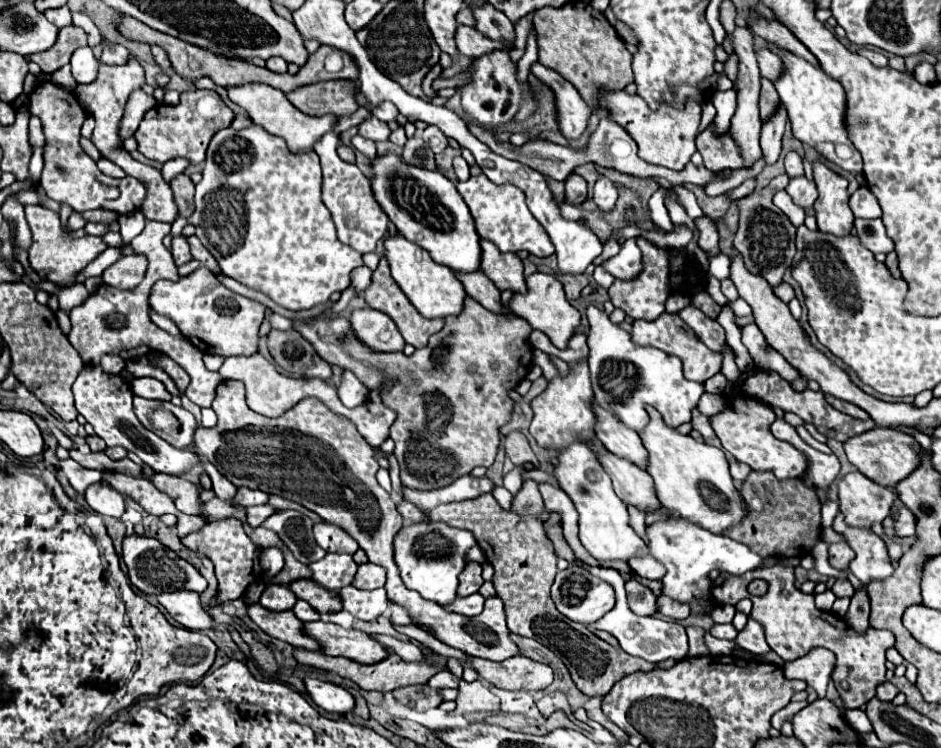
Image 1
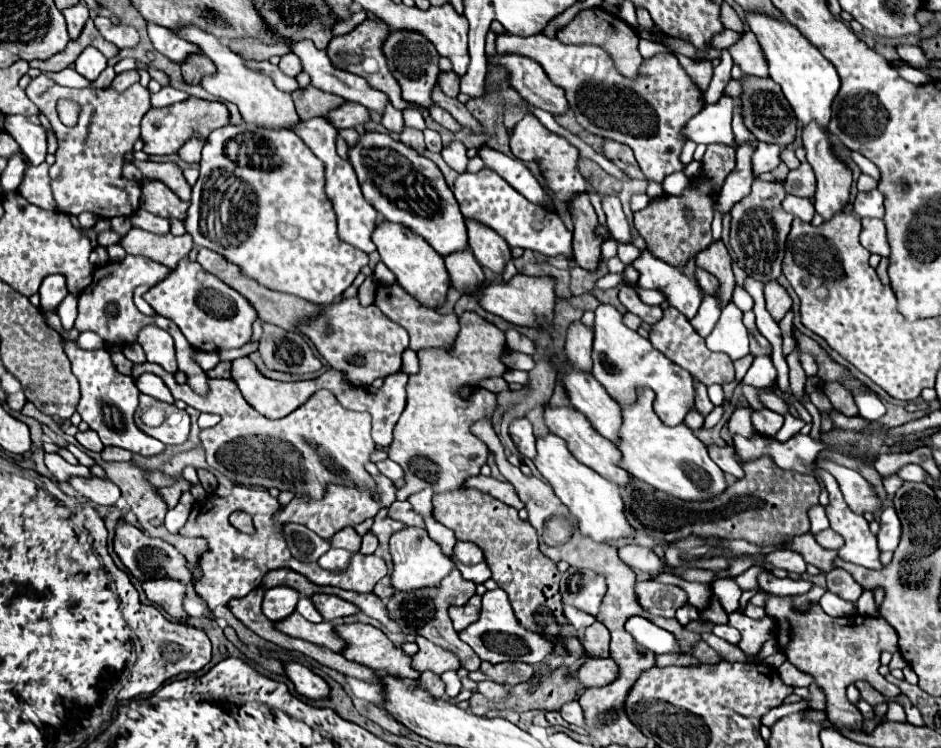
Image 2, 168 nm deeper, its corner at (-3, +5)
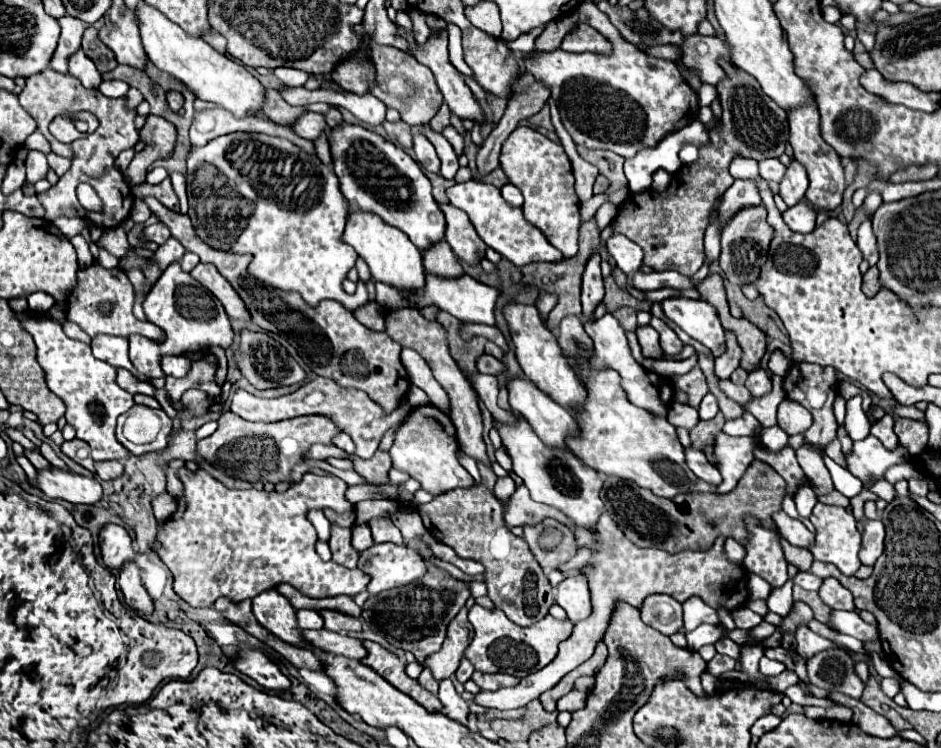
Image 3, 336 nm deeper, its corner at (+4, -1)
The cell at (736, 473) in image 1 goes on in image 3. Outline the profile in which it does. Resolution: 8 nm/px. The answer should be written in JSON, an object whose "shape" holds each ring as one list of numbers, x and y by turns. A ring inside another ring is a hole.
{"shape":[[688,448,688,450,686,450,686,464,688,464,688,468,690,468,700,480,710,482,710,484,714,484,714,486,718,486,718,484,722,482,720,472,718,472,714,466,708,464,706,456,702,454,702,450]]}

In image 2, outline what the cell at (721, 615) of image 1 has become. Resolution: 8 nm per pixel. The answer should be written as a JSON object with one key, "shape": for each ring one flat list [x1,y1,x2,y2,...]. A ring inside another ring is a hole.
{"shape":[[737,614,737,616,743,616,743,618,737,618,737,621,728,621,728,625,741,630,739,648,745,650,747,654,757,654,757,650,761,648,765,640,773,638,773,634,775,634,773,620,769,620,767,616,761,620,745,618,745,614]]}

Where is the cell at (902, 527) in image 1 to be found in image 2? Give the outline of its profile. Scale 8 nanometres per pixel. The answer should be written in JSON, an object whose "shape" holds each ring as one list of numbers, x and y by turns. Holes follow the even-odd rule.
{"shape":[[887,506,879,516,879,524,881,524,881,530,877,534,877,540,879,540,881,552,895,550,901,540,901,520,897,516,897,510,893,506]]}

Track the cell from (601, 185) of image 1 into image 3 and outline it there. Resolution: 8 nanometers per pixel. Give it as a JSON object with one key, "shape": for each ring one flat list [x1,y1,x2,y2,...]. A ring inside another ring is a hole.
{"shape":[[612,234,606,246,608,246,608,252,614,256,618,268,626,276,634,276,642,268,642,258,644,258,642,250,622,234]]}

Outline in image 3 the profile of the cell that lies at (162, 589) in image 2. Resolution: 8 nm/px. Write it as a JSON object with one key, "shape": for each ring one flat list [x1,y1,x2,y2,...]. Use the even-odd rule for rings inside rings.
{"shape":[[126,562,120,568,116,582,118,582,118,588,124,594,124,602,132,610,138,610,138,612,152,612,154,610,154,604,152,604,146,588,140,582,140,570,134,562]]}

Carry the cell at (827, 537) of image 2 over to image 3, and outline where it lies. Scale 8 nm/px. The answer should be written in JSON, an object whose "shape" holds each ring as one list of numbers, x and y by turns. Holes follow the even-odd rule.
{"shape":[[784,512,774,514,774,526,780,532,780,536,784,540,788,540,792,546,806,548,814,542,814,534,800,520,794,520,794,518,786,516]]}

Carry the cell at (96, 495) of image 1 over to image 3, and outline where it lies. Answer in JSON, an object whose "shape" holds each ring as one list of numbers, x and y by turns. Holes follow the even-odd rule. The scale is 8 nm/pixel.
{"shape":[[40,470,34,484,50,500,66,500,72,504,96,504,102,498,102,488,94,478,80,476,72,470]]}

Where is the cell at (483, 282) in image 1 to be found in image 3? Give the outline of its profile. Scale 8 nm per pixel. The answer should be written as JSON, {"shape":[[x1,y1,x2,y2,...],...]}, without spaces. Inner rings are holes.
{"shape":[[444,240,422,250,422,260,424,260,424,268,436,276,458,278,460,274,464,274,458,258,454,256,454,252,450,250,450,246]]}

